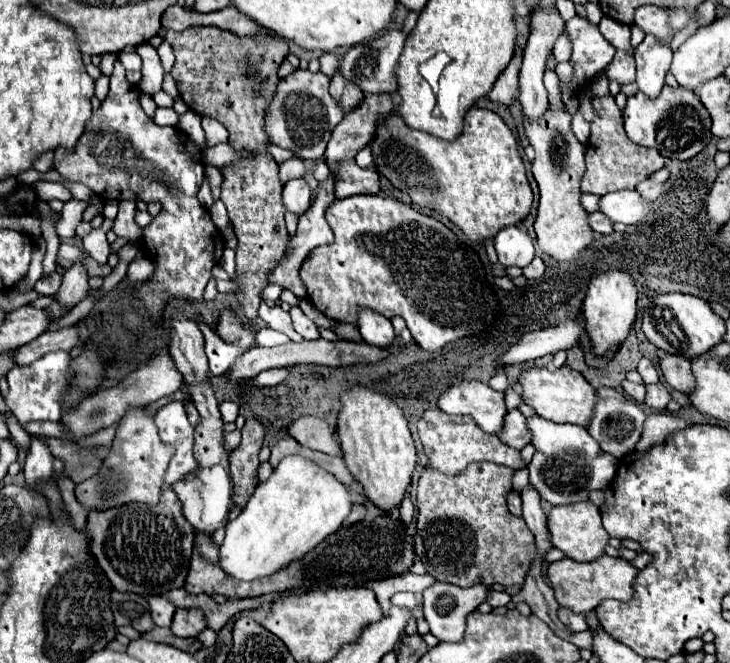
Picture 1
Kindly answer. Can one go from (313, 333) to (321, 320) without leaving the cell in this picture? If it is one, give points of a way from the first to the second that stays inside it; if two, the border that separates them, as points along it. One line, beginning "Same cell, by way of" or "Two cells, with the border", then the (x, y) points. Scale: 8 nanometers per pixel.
Two cells, with the border (299, 306), (300, 309), (302, 309), (302, 311), (318, 326), (318, 328), (320, 328)

